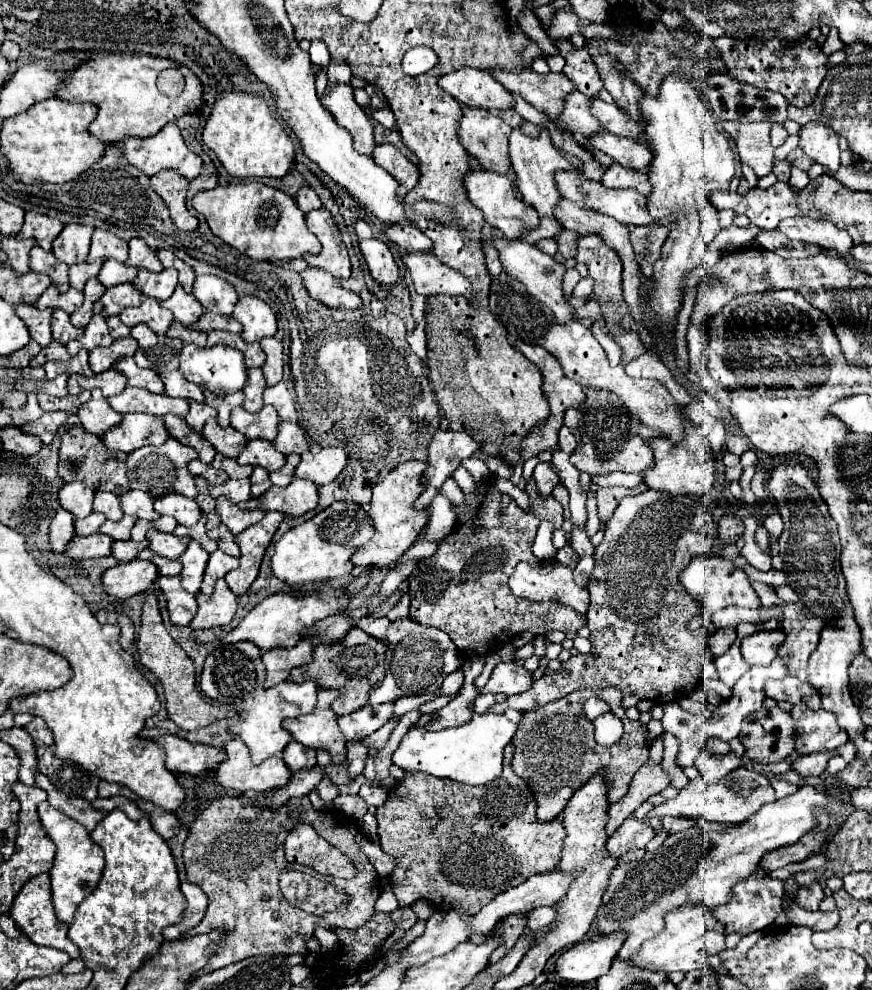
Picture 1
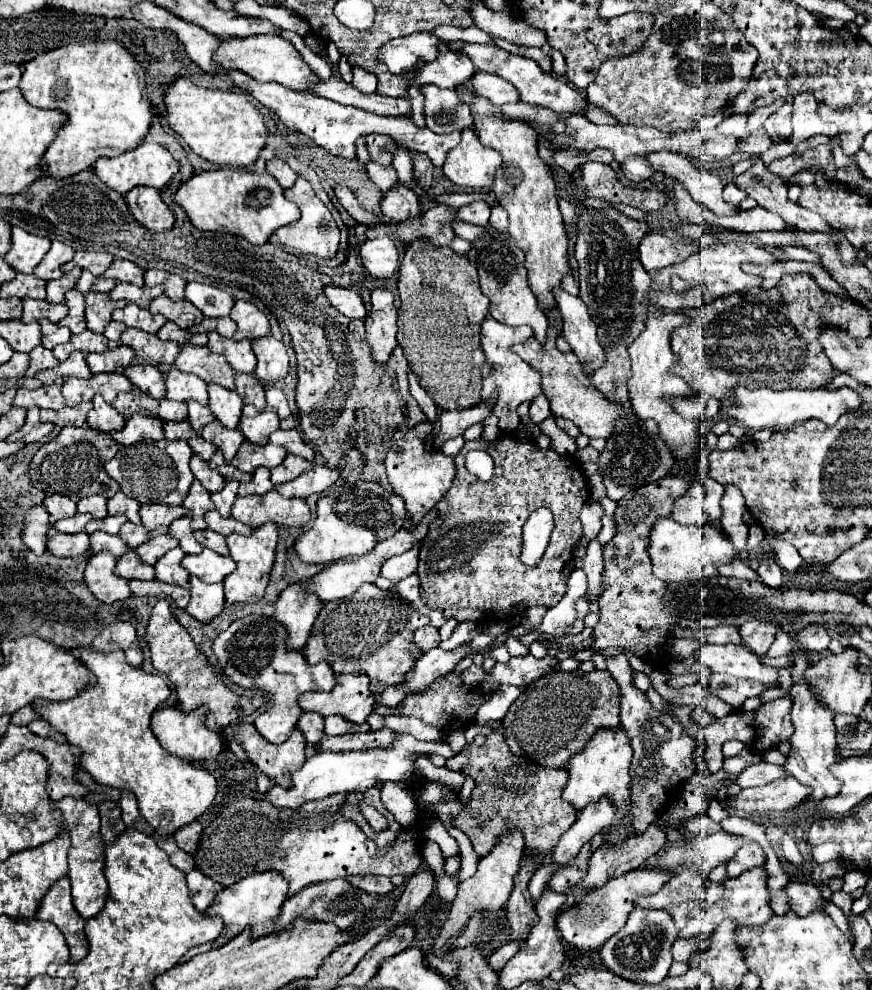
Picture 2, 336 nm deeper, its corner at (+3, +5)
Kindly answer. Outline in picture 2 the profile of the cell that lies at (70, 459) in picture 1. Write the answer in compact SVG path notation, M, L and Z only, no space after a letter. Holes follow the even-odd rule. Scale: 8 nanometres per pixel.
M66 426L54 440L40 446L32 458L28 476L32 484L46 494L64 494L70 498L100 494L104 498L112 498L118 492L118 482L106 474L104 462L114 458L116 452L118 442L114 442L110 434L90 430L90 426Z

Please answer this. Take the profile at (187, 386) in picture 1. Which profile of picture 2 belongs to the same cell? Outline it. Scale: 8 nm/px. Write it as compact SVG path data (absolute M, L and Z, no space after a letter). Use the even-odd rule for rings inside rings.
M172 368L166 374L166 398L170 400L196 400L200 404L208 404L208 392L206 382L194 374L180 372L178 368Z

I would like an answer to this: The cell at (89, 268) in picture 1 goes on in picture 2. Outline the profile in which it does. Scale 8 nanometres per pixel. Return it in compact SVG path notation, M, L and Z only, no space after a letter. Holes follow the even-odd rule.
M72 268L72 270L66 272L62 278L50 280L50 282L46 284L46 292L48 292L46 300L48 300L48 302L64 302L64 294L66 294L70 288L74 288L76 280L80 278L80 272L82 272L80 268Z

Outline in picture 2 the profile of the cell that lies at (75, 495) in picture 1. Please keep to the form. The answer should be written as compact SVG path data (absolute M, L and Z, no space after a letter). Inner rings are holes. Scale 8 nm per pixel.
M62 494L46 496L44 506L50 512L50 522L52 524L62 520L62 518L70 518L70 516L76 514L76 502L72 498L68 498L68 496L62 496Z

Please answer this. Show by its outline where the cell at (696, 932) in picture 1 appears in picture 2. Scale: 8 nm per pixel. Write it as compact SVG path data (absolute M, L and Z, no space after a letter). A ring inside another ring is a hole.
M752 868L738 878L724 882L710 882L704 900L686 900L670 908L670 916L678 928L678 938L694 938L712 934L722 918L734 918L738 926L760 926L772 918L770 896L766 888L766 872L762 868Z

